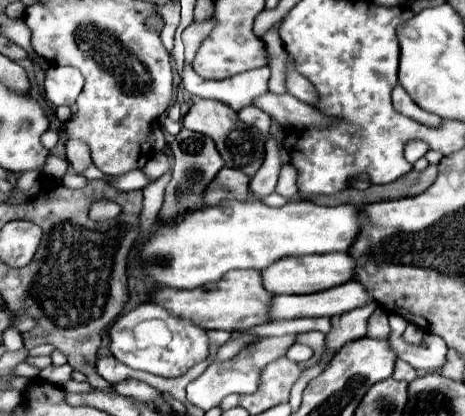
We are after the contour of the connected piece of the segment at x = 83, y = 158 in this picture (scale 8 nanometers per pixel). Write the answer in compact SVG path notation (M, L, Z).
M68 139L66 141L66 159L70 161L70 165L76 173L82 173L92 163L88 145L80 143L80 139Z

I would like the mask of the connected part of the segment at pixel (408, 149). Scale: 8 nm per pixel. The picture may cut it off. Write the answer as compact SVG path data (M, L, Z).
M412 139L412 141L408 141L406 147L404 147L404 155L406 155L406 159L408 159L410 163L418 161L422 155L426 155L426 151L428 151L428 145L422 143L422 139Z

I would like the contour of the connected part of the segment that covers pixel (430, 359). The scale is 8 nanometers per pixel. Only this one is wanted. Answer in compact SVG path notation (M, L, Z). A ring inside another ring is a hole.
M390 315L388 321L390 321L391 329L388 342L396 352L398 359L410 363L420 373L436 371L445 364L448 347L441 337L437 336L437 347L433 348L432 353L432 351L426 351L424 345L412 345L412 343L404 341L404 337L402 337L402 333L406 329L406 319L404 317Z

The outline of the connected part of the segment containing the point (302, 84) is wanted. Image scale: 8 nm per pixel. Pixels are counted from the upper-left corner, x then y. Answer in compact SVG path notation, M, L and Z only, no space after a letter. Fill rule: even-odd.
M288 59L288 79L286 79L286 85L288 85L288 93L290 95L294 95L296 99L300 99L300 101L304 101L308 105L316 105L320 101L318 91L314 91L314 85L294 71L290 59Z

